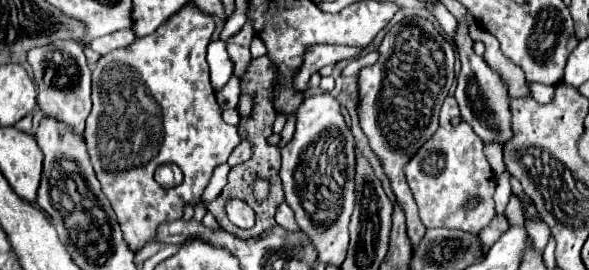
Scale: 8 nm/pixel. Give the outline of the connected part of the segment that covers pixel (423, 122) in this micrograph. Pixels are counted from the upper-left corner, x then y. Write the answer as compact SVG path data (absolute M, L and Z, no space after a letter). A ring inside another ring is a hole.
M416 16L392 26L382 40L380 60L360 70L360 126L378 154L386 174L392 180L392 190L398 204L406 212L406 228L412 244L420 242L426 228L418 218L418 208L404 178L404 164L416 150L436 132L438 114L448 90L454 82L454 46L432 24L410 24Z

